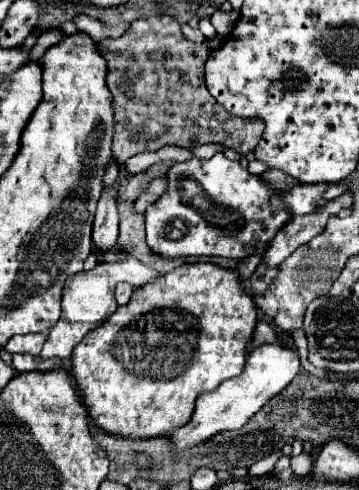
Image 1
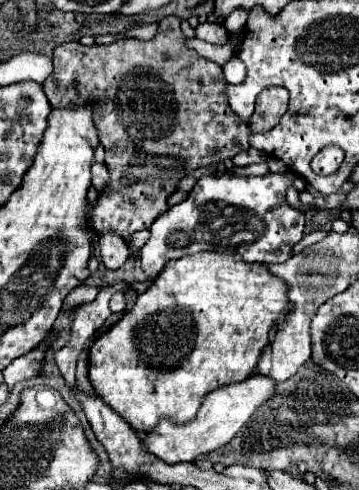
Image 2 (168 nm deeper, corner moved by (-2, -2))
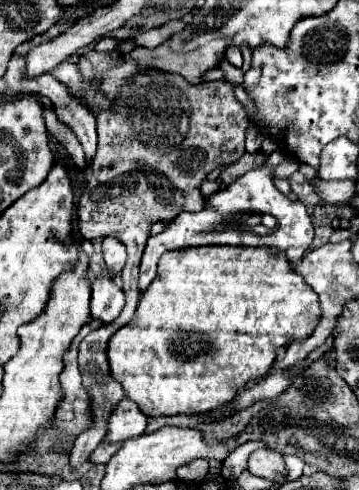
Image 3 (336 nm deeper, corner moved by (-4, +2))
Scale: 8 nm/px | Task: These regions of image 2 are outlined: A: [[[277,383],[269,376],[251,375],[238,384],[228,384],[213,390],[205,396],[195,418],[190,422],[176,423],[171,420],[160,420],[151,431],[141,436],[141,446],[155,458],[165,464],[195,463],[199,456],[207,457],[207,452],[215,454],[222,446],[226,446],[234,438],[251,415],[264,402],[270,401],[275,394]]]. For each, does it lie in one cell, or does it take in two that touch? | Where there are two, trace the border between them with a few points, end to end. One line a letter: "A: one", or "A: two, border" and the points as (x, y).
A: one

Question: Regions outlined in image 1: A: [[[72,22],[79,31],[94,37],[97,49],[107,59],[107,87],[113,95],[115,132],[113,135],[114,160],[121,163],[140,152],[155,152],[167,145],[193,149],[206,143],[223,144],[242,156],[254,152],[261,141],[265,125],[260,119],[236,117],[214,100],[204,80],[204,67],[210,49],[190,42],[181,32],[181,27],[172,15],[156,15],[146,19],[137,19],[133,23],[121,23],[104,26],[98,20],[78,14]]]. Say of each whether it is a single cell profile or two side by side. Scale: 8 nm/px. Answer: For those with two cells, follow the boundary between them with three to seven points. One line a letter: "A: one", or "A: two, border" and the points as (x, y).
A: two, border (130, 23), (128, 28), (118, 37), (103, 38), (96, 42)

